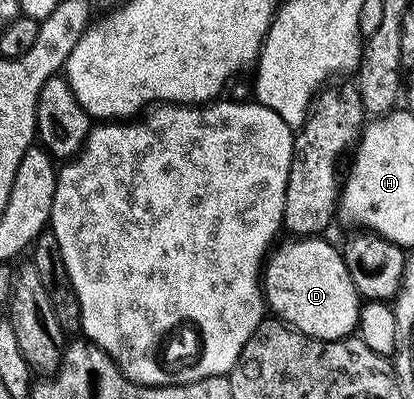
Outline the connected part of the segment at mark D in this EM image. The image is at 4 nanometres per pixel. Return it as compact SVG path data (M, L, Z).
M318 235L285 239L289 241L278 244L263 266L261 287L268 312L276 320L312 337L334 341L356 330L363 301L357 296L355 283L351 283L342 250L325 239Z

